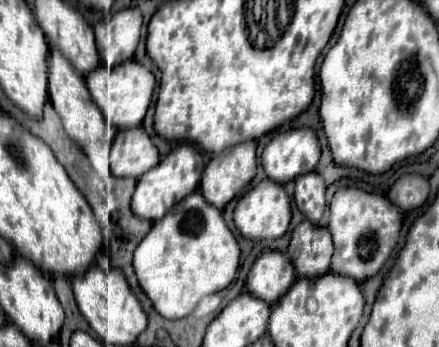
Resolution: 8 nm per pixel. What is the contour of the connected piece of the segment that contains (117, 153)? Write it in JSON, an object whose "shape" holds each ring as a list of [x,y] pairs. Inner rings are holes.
{"shape":[[[144,127],[118,131],[110,149],[110,167],[116,177],[134,177],[152,169],[160,161],[158,149]]]}

